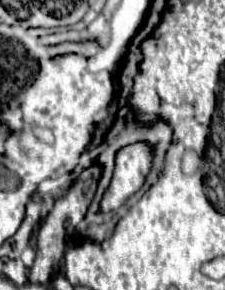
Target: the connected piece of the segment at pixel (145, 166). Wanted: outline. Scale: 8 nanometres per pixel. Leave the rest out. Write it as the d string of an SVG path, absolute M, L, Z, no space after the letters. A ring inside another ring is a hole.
M132 144L118 152L114 178L100 204L102 212L120 208L142 184L150 170L152 150L146 144Z

